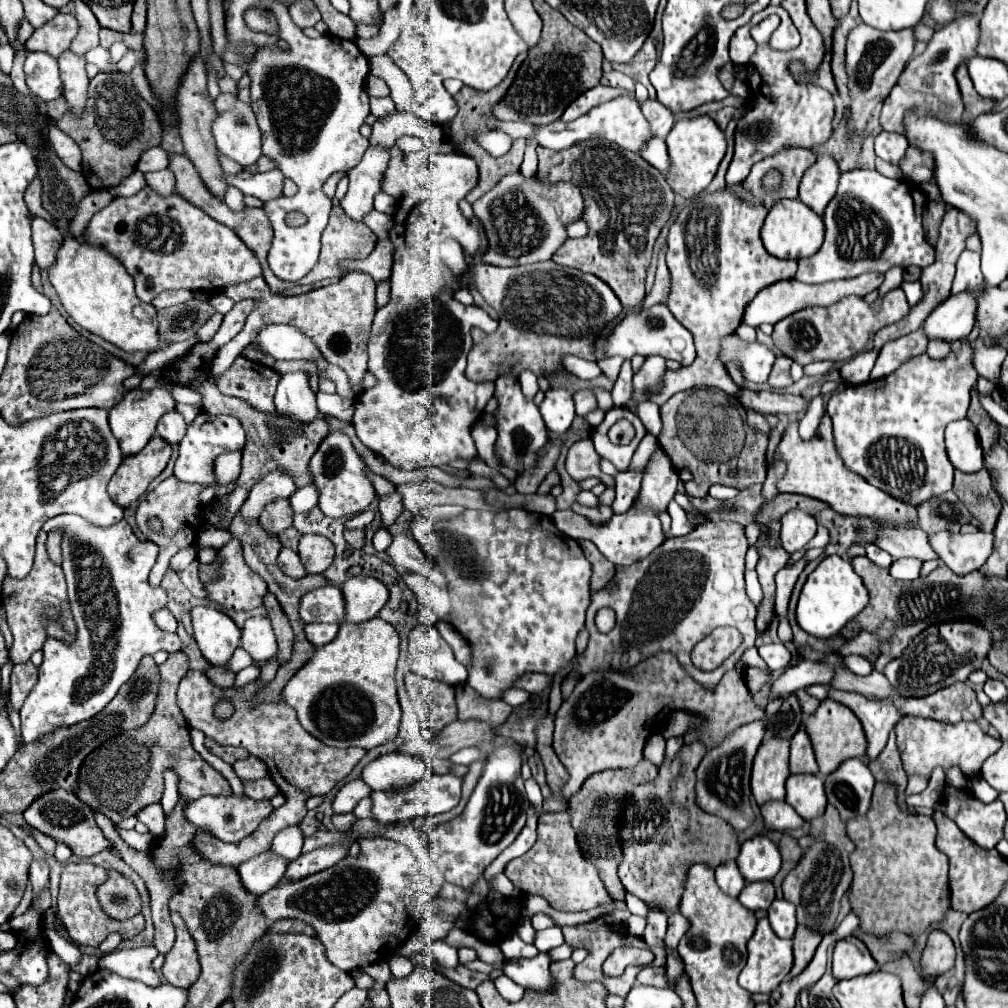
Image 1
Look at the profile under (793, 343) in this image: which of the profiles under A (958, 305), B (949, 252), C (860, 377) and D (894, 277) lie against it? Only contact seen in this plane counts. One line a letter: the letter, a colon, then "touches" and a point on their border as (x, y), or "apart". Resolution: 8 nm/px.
A: apart
B: touches (892, 323)
C: touches (850, 357)
D: touches (882, 298)

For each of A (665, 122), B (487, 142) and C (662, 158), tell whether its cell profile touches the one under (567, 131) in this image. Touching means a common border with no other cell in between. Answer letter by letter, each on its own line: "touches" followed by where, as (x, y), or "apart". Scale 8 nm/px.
A: touches (645, 119)
B: apart
C: touches (645, 144)

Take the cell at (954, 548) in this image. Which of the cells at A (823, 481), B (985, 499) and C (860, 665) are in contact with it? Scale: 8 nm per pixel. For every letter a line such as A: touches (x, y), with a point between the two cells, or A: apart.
A: touches (933, 548)
B: touches (985, 531)
C: apart

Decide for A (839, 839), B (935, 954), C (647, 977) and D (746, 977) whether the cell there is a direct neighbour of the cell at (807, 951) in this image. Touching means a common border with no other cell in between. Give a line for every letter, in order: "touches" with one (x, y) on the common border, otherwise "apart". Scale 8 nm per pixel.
A: touches (810, 930)
B: apart
C: apart
D: touches (792, 959)

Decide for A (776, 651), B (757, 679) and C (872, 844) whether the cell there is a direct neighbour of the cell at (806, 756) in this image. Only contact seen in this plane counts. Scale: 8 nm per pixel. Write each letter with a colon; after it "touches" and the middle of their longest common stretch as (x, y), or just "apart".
A: apart
B: apart
C: apart

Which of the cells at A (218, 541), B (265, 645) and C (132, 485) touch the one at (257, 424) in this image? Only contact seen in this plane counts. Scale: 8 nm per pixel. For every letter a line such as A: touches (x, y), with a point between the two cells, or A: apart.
A: touches (218, 528)
B: apart
C: apart

